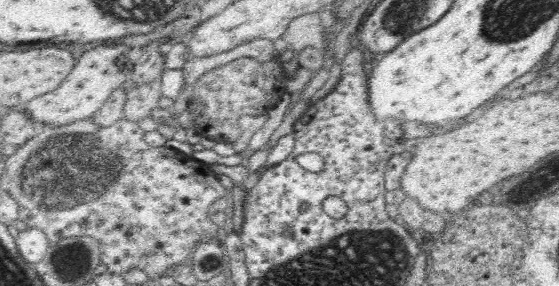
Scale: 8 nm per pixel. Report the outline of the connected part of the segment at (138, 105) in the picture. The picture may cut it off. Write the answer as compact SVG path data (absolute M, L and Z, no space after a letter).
M156 78L152 82L137 85L126 95L123 115L131 121L137 121L141 117L150 115L151 110L158 107L162 97L162 78Z

